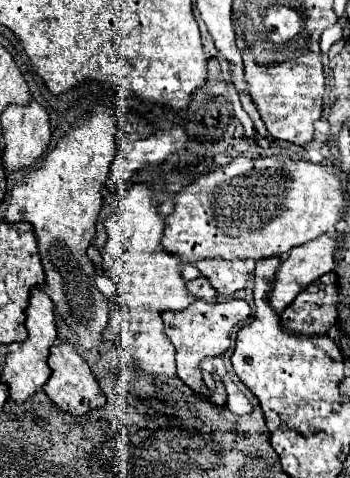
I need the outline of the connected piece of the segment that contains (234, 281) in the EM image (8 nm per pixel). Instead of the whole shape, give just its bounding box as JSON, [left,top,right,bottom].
[195,260,249,296]

